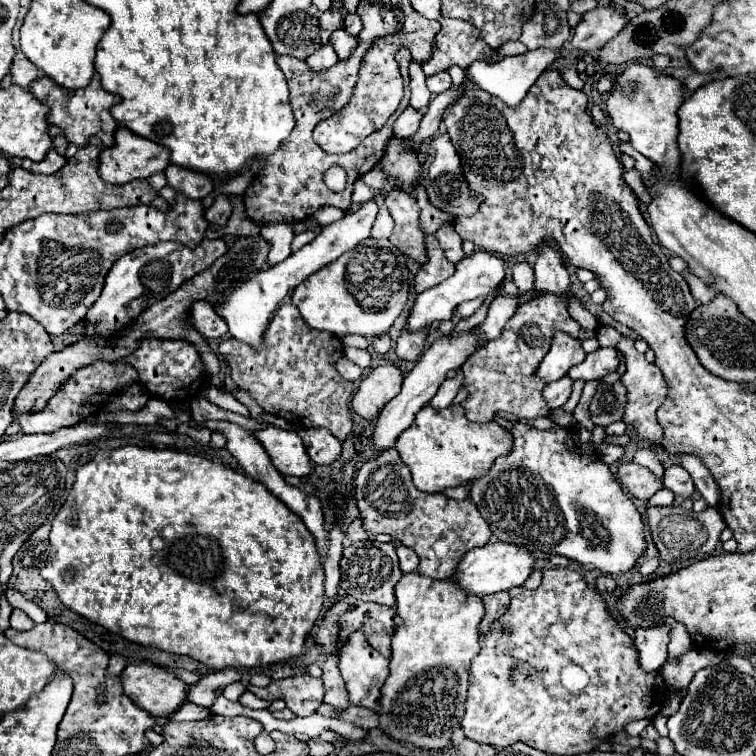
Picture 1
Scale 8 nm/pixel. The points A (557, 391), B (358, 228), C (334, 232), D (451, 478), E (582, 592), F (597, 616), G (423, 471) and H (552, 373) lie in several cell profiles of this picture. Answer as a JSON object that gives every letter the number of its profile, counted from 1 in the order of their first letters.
{"A":1,"B":2,"C":2,"D":3,"E":4,"F":4,"G":3,"H":5}

